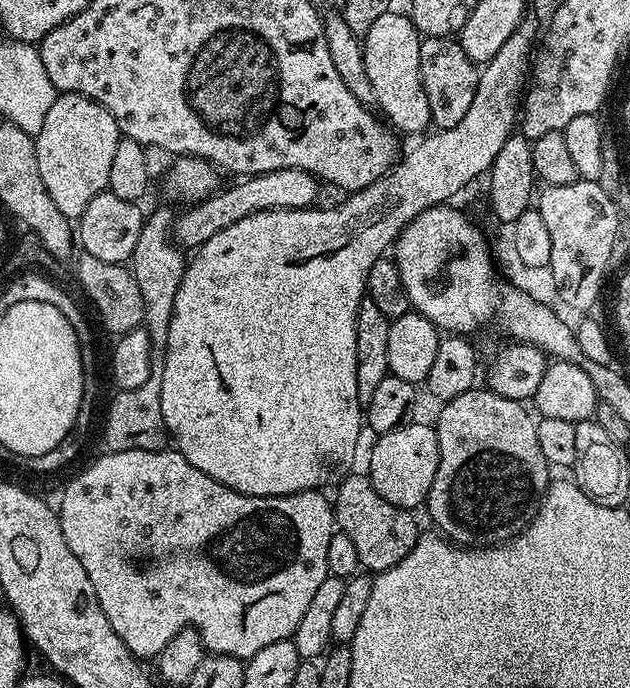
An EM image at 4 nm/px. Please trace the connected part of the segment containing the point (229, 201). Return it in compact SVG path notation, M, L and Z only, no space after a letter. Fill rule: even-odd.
M283 168L273 172L262 172L259 176L241 179L233 188L217 190L207 200L199 201L187 207L182 216L174 220L174 236L179 247L184 250L198 250L207 240L214 238L218 230L234 226L238 218L246 218L255 212L271 208L311 208L317 203L316 187L318 181L310 172L301 168Z

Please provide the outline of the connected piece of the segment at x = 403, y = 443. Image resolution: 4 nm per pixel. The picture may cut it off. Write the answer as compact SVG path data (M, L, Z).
M405 422L389 432L379 433L375 437L376 445L368 456L366 475L372 481L374 490L399 508L416 510L423 505L430 494L430 486L434 486L434 478L438 474L440 451L438 450L438 434L431 423L411 424Z

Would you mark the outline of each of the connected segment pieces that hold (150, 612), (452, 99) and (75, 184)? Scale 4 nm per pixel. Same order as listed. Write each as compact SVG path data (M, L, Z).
M122 450L103 455L89 468L82 469L65 486L60 508L58 504L58 515L66 546L70 546L70 550L74 550L74 558L82 562L82 570L86 570L86 575L90 577L90 586L94 586L94 594L98 594L98 602L102 602L102 610L106 618L110 618L110 626L114 626L118 638L122 638L133 656L159 657L168 643L184 628L195 628L209 653L221 652L227 656L237 656L242 661L247 661L248 657L258 654L258 650L270 646L270 642L292 639L318 586L322 586L322 582L330 575L326 554L334 531L334 504L329 497L327 500L323 496L323 491L295 492L285 496L247 496L210 478L210 474L202 474L198 466L191 464L182 453L175 450Z
M429 36L420 41L420 69L422 70L422 90L430 102L432 124L443 130L458 126L470 102L474 102L474 90L478 90L480 77L477 65L462 50L462 46L447 36Z
M61 92L57 95L54 106L50 106L46 122L42 122L42 130L38 130L34 139L38 154L38 174L42 174L42 182L50 198L54 198L54 206L58 206L63 216L78 218L82 210L90 206L90 200L108 187L110 166L114 163L114 149L122 139L120 128L114 122L110 110L77 92Z

